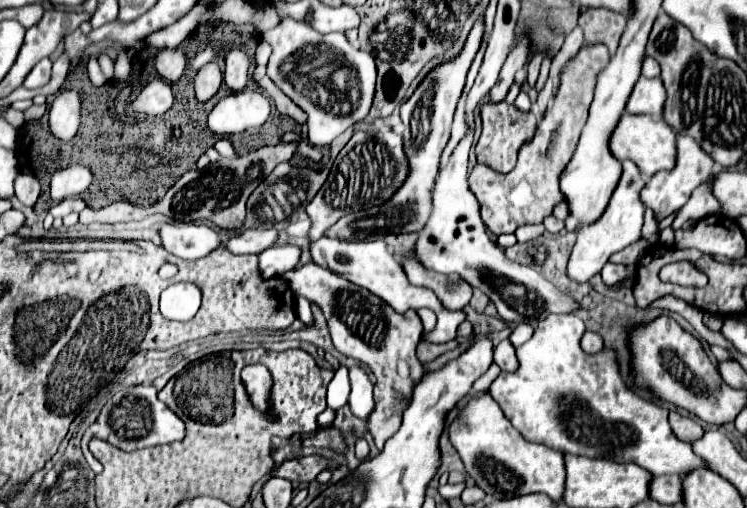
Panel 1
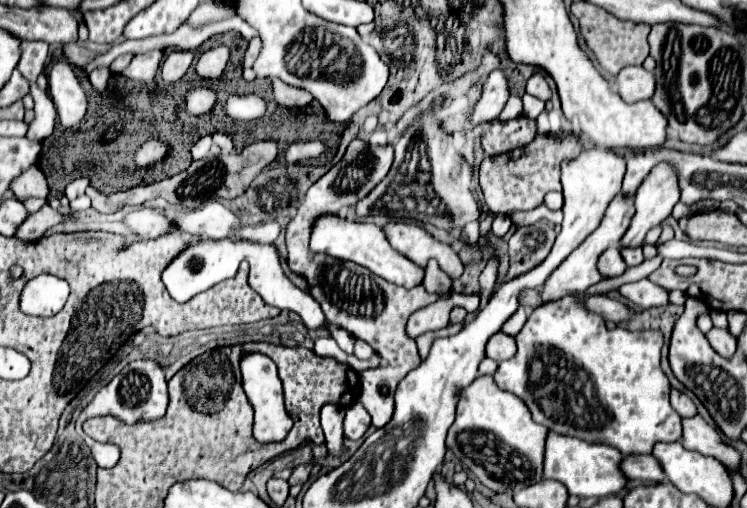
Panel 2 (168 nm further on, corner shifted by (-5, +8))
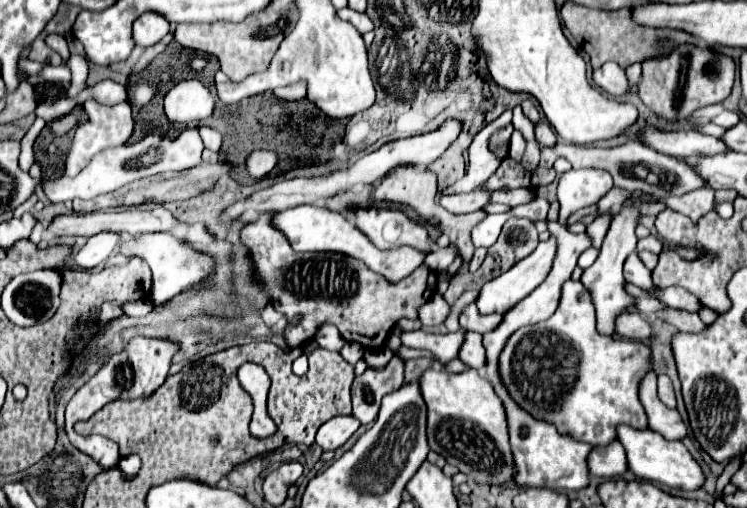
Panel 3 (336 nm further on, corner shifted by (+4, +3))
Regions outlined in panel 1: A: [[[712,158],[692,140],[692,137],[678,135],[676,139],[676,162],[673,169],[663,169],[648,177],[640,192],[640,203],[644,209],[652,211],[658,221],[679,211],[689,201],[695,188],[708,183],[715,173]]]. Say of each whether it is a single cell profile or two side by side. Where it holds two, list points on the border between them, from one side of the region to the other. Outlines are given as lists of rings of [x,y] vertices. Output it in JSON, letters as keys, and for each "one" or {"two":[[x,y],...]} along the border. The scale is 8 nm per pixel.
{"A":"one"}

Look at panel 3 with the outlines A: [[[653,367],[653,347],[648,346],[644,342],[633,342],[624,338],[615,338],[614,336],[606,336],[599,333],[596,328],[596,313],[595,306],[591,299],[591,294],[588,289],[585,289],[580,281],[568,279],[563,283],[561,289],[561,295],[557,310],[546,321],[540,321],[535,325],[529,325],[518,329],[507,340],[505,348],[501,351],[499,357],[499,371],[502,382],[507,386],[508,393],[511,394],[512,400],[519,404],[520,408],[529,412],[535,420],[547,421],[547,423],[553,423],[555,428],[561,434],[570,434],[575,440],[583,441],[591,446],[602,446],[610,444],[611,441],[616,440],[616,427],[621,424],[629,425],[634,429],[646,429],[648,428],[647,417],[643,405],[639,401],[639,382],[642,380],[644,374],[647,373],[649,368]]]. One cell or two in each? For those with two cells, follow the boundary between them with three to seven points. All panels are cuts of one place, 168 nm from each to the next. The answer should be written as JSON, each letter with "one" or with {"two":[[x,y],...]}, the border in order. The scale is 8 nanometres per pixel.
{"A":"one"}

